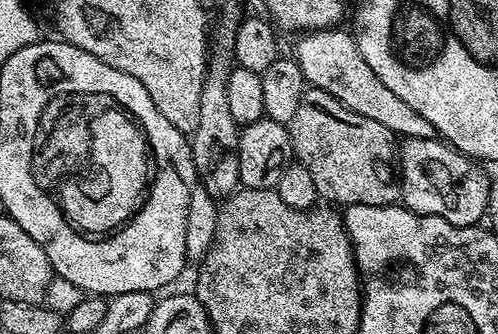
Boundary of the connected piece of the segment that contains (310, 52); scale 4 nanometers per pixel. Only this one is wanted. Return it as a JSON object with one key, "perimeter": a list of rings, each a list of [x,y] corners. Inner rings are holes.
{"perimeter":[[[339,27],[320,28],[316,32],[306,32],[299,37],[296,44],[294,59],[298,66],[302,66],[302,74],[305,81],[311,87],[320,88],[326,94],[338,98],[342,106],[354,110],[356,114],[362,114],[362,118],[374,118],[374,122],[382,122],[386,130],[395,132],[400,138],[426,138],[427,140],[437,139],[434,126],[418,114],[418,110],[406,106],[394,90],[389,90],[383,84],[382,78],[370,70],[370,65],[366,63],[366,58],[356,45],[355,35],[351,31],[340,32]]]}

